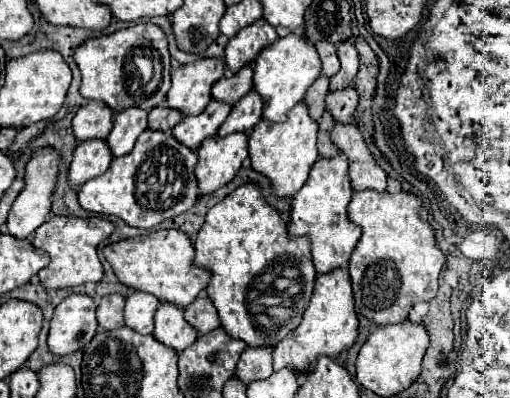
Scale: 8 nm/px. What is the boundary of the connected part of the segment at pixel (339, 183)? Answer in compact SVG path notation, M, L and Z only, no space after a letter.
M344 153L324 159L320 157L310 169L310 177L304 187L292 197L290 209L290 235L310 235L312 239L312 261L316 273L330 273L336 267L344 267L350 261L350 253L360 239L360 229L348 219L348 203L352 199L352 185L348 175L348 161Z

